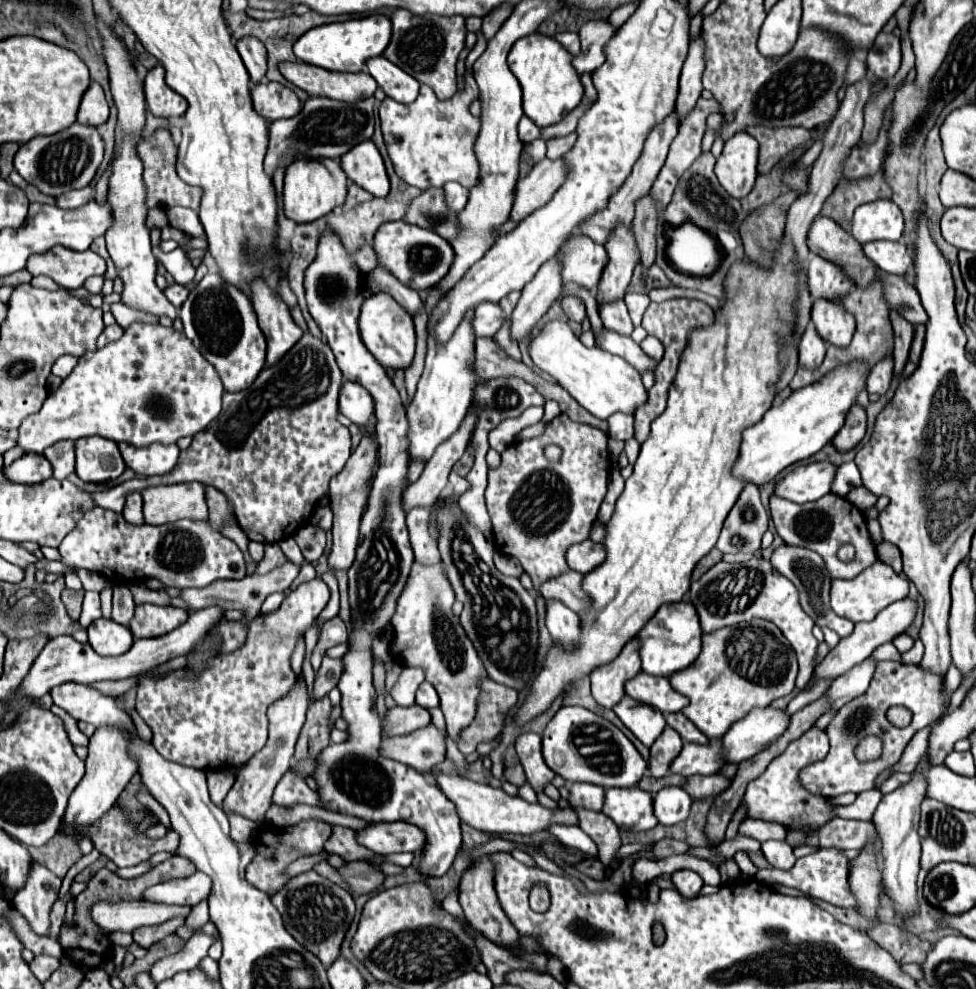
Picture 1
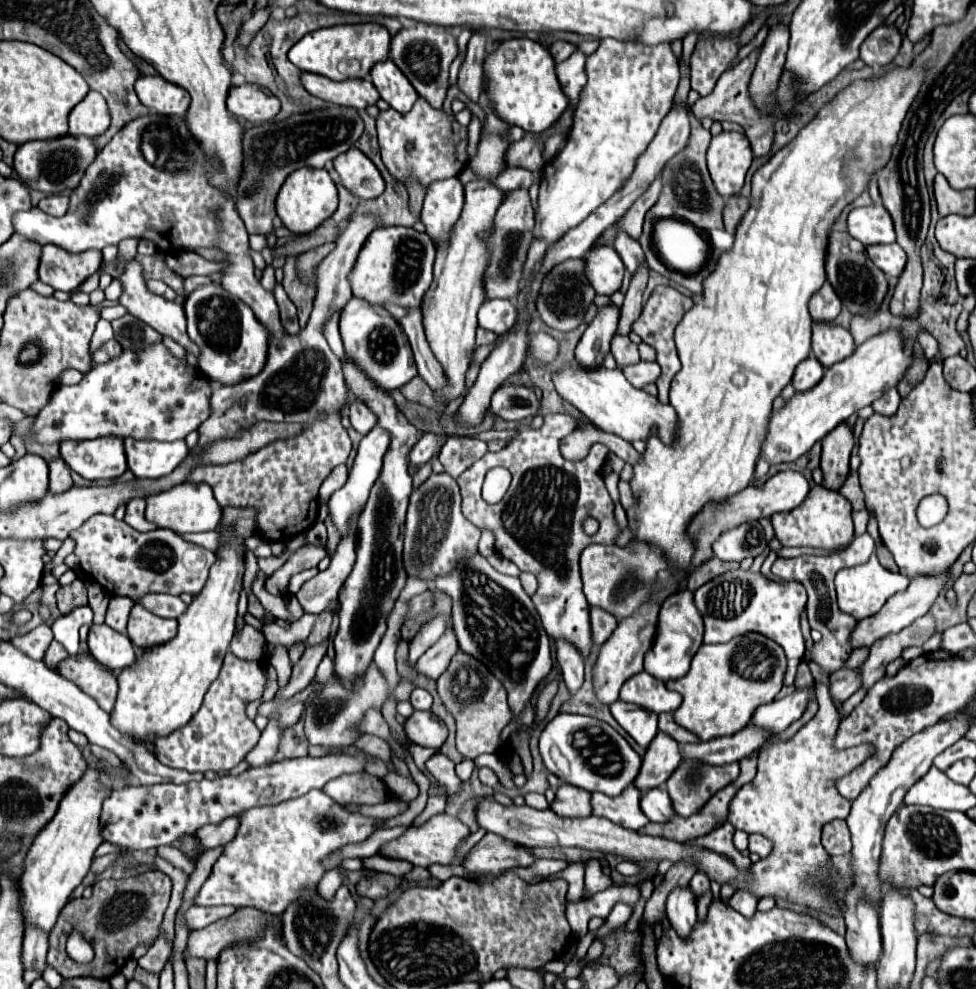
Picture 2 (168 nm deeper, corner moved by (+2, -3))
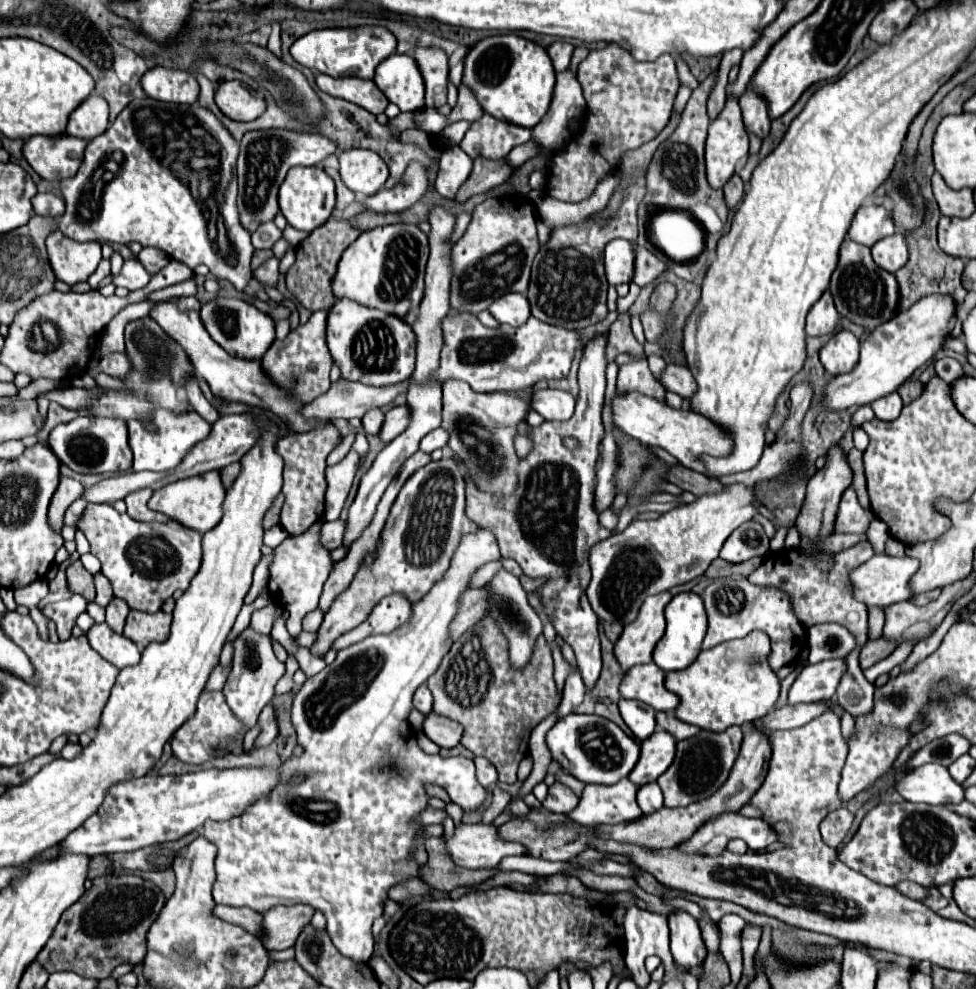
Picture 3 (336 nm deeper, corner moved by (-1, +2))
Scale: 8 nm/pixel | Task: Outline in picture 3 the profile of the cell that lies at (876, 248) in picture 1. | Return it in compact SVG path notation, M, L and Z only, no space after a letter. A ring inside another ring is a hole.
M896 231L894 235L878 241L872 247L872 257L882 269L886 269L888 273L896 273L908 261L908 245L906 245L904 235Z

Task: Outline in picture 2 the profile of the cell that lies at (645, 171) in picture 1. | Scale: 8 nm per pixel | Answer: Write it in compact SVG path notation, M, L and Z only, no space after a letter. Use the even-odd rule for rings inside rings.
M617 230L617 236L611 240L611 246L615 248L615 252L621 256L625 268L633 274L637 270L637 266L643 262L643 250L639 246L637 240L631 240L631 236L623 230Z

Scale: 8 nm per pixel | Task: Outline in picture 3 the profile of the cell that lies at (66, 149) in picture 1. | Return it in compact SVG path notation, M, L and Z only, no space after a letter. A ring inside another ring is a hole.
M34 135L24 145L24 157L42 179L60 181L78 171L86 143L88 141L70 135Z

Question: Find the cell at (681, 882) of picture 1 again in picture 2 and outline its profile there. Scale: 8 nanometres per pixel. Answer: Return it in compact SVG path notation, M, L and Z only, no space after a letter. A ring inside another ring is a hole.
M689 886L673 890L667 896L667 918L679 936L687 936L697 920L697 898Z

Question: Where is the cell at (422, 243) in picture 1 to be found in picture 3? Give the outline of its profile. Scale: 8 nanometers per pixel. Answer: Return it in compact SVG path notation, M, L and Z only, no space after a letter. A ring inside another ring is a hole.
M398 223L364 231L338 261L338 269L332 279L334 297L348 297L360 305L404 317L422 301L428 255L428 237L416 225Z

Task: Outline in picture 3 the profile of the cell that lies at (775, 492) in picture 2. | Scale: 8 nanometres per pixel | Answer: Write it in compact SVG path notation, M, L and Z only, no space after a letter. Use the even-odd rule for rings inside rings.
M730 485L722 493L714 493L708 497L700 497L690 505L676 507L662 517L654 521L632 521L622 533L616 533L614 537L608 537L606 541L600 541L598 545L592 547L590 551L590 567L592 567L592 581L588 585L588 599L598 615L598 619L608 621L608 623L622 623L628 625L630 621L636 619L640 605L648 595L656 595L662 591L668 591L676 585L688 583L694 577L702 575L708 565L718 557L724 541L728 535L740 527L742 523L750 521L756 515L754 501L758 501L756 493L744 485Z

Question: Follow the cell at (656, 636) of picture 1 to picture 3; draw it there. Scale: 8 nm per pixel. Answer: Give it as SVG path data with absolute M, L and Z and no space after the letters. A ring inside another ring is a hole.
M692 591L674 595L672 601L666 605L666 633L654 649L654 663L666 673L686 669L700 653L704 635L706 635L706 611L700 595Z

